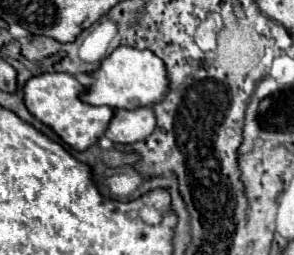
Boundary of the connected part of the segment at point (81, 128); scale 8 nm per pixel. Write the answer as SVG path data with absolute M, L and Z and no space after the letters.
M42 73L26 81L22 93L24 93L24 105L26 109L44 125L48 125L62 143L70 145L76 151L84 151L90 145L98 141L98 137L108 127L108 121L112 119L114 109L110 107L94 107L88 103L82 103L78 99L82 91L82 85L68 73Z

